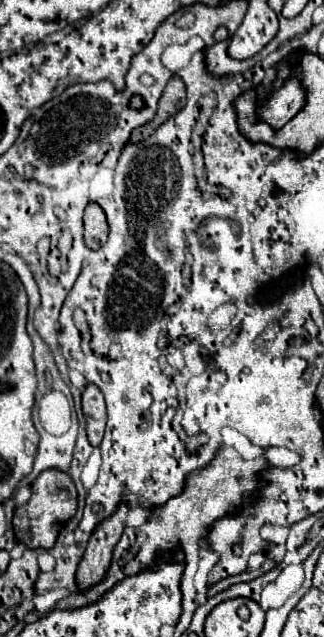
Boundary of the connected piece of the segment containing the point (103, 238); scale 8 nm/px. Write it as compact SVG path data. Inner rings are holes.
M91 202L85 208L85 218L83 220L85 220L85 244L91 250L101 248L107 242L107 232L109 232L103 208L97 202Z

